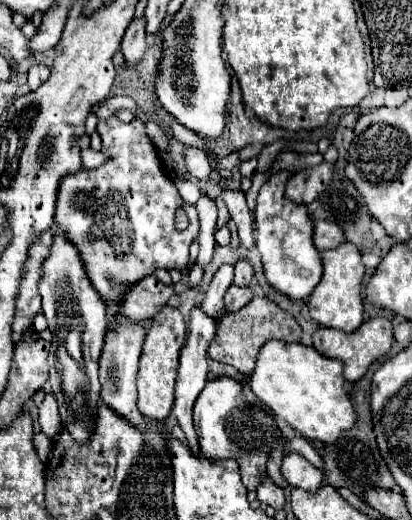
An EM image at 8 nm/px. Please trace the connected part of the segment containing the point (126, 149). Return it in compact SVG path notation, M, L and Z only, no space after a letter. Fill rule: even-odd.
M117 118L99 120L97 132L103 138L103 152L109 156L109 162L97 170L79 170L77 174L69 174L63 178L59 188L55 224L67 234L67 238L81 250L85 270L89 280L111 308L117 310L117 302L121 294L139 278L151 274L155 268L185 268L189 262L189 246L197 234L199 220L195 206L187 204L177 192L175 184L165 174L161 160L155 152L155 144L147 138L143 120L135 118L131 122L121 122ZM177 210L187 214L187 228L177 228Z

